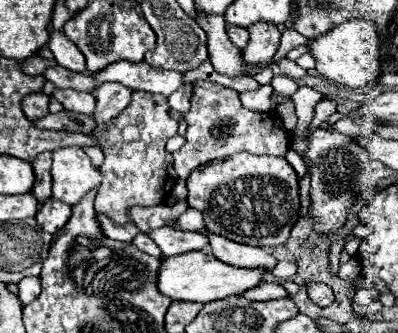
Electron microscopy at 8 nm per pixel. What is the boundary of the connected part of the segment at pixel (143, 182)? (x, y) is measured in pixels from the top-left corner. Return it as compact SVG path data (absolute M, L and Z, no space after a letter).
M134 93L124 115L120 115L112 125L112 131L100 139L106 159L102 163L104 183L100 183L96 195L96 213L110 217L116 225L132 223L132 207L162 205L168 197L172 153L166 151L166 141L178 135L178 123L170 117L168 109L170 105L164 95Z

